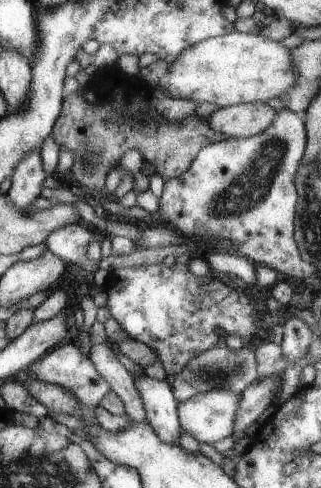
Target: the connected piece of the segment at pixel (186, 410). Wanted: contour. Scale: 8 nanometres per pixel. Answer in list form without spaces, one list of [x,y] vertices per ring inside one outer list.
[[[216,388],[196,394],[186,402],[177,402],[183,432],[210,445],[230,436],[234,432],[240,398],[242,394],[234,394],[228,388]]]

